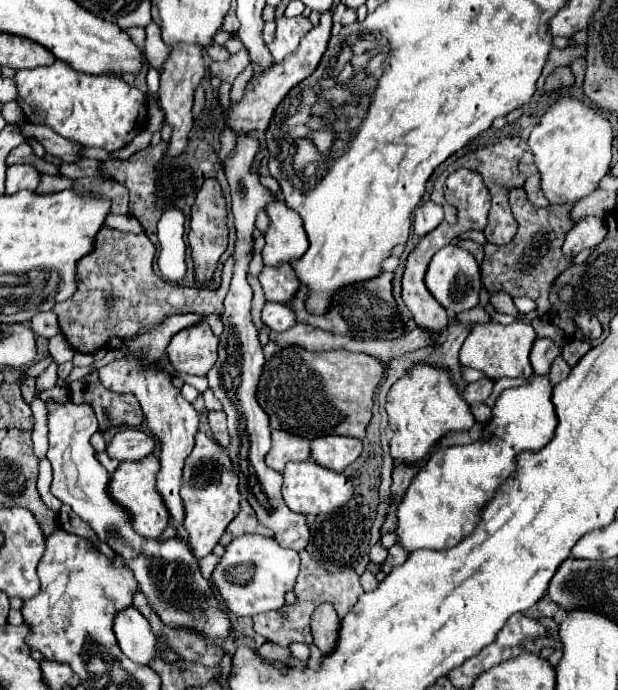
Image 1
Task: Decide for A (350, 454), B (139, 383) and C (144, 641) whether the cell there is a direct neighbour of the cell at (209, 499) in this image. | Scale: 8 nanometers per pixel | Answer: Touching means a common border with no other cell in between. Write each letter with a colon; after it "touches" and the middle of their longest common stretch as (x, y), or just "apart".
A: apart
B: touches (181, 477)
C: apart

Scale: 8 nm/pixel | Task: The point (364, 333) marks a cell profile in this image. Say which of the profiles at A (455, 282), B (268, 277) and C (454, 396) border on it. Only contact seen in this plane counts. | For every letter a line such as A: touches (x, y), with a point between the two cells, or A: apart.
A: apart
B: touches (295, 294)
C: apart

